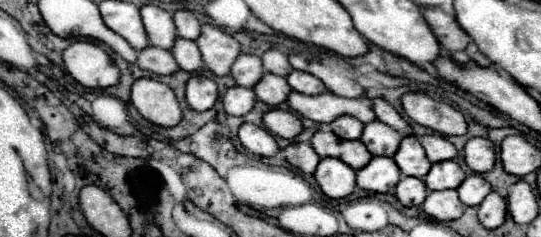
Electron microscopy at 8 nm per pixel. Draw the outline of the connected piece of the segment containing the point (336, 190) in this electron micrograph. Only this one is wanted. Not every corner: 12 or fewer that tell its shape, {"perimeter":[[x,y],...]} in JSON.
{"perimeter":[[322,158],[314,178],[330,198],[350,196],[356,172]]}

